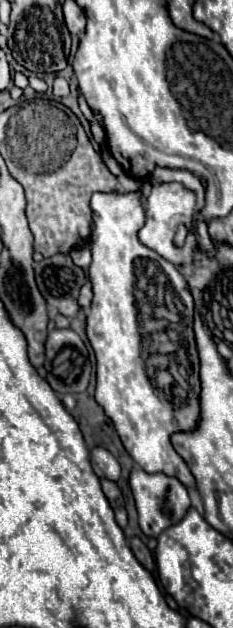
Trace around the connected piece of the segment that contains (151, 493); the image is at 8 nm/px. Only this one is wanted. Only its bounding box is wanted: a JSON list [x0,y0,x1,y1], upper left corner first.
[129,469,191,537]

